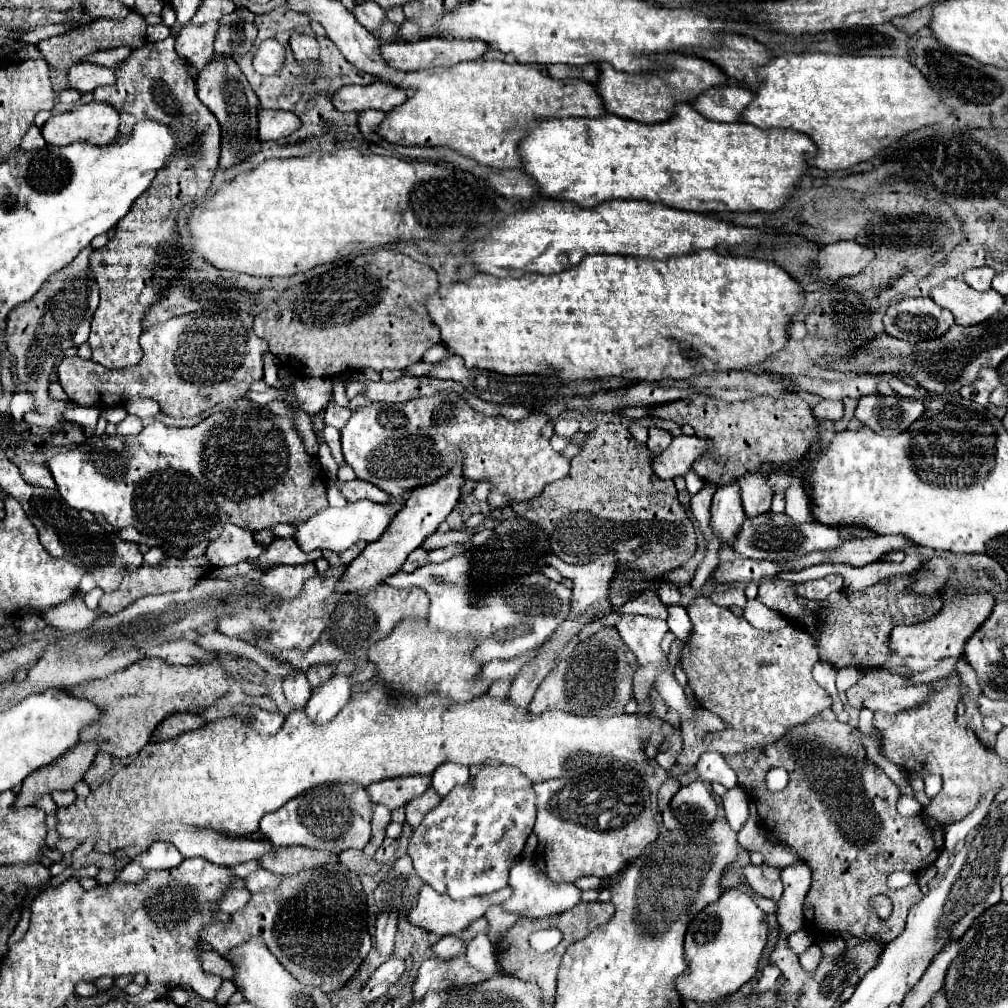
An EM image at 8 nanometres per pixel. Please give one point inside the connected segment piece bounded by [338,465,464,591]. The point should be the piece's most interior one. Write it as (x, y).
(427, 508)

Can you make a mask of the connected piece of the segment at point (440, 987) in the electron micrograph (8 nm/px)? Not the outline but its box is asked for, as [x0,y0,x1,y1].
[414,955,488,1001]

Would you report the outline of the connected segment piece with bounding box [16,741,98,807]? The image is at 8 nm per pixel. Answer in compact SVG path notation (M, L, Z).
M96 741L76 743L76 747L64 753L60 761L54 761L52 765L46 765L44 769L30 773L22 783L20 795L16 797L16 807L28 807L34 803L32 797L42 797L56 789L60 791L72 789L78 781L82 781L96 753L98 753Z

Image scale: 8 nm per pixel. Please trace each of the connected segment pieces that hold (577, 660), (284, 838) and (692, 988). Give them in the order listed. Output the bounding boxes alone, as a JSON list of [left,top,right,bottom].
[[528,627,638,717],[260,783,372,853],[676,889,768,1003]]

